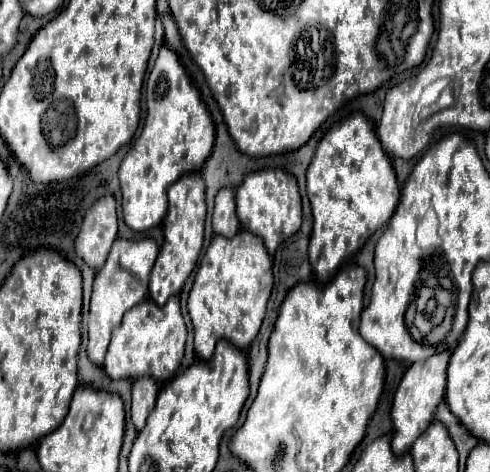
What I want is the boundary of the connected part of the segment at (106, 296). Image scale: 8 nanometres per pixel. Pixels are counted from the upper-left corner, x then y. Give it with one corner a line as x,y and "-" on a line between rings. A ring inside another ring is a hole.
117,239
113,243
113,249
107,257
107,263
97,271
95,283
93,283
93,295
91,295
91,309
89,309
89,347
87,355
95,365
103,365
111,331
119,327
125,313
141,303
149,295
149,275
151,267
159,255
159,245
153,239

